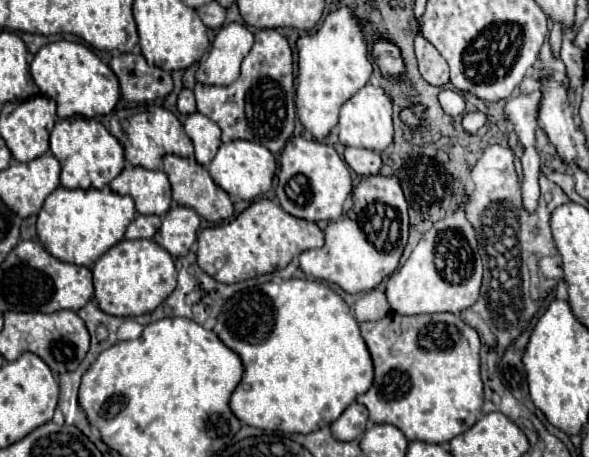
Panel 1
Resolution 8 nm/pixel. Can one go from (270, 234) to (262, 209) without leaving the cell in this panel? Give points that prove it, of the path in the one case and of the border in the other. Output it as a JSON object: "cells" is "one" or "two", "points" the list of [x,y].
{"cells":"one","points":[[276,217]]}

